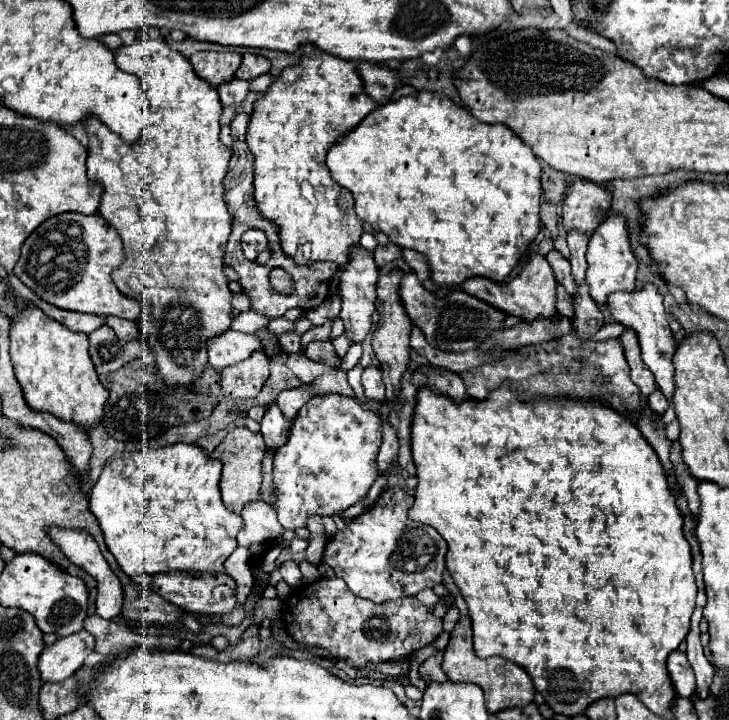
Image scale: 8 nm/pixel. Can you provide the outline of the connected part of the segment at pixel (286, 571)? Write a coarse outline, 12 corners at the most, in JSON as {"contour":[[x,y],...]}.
{"contour":[[298,562],[280,566],[280,574],[290,586],[300,584]]}

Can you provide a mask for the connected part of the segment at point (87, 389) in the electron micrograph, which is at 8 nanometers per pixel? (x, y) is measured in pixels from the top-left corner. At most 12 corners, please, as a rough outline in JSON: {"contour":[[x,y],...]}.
{"contour":[[36,306],[10,330],[24,400],[82,430],[102,422],[88,336]]}

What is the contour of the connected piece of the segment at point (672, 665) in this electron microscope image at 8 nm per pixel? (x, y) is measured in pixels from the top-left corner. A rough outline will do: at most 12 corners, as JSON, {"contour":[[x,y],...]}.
{"contour":[[684,652],[668,656],[676,694],[690,698],[696,690],[694,670]]}

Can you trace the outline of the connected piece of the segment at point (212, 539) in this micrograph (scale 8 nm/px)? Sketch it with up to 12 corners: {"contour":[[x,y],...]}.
{"contour":[[196,444],[110,458],[90,494],[126,576],[220,570],[242,518]]}

